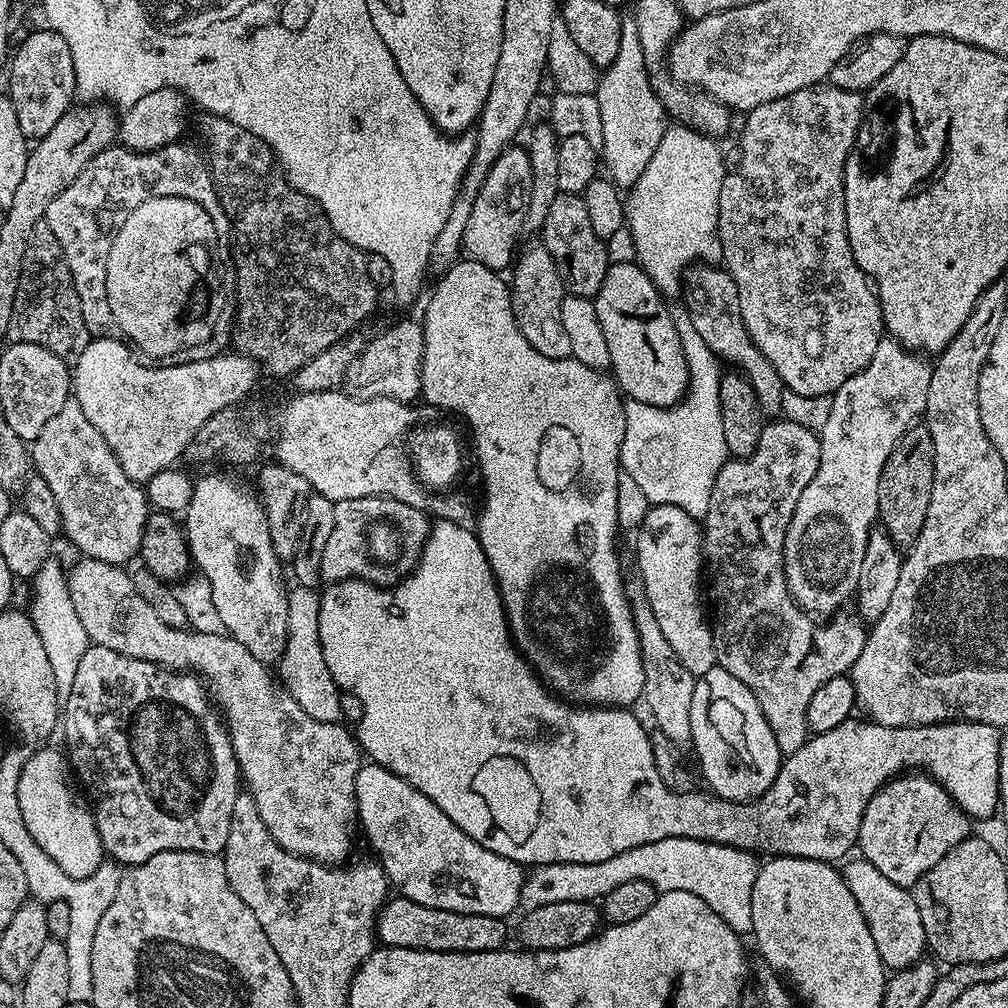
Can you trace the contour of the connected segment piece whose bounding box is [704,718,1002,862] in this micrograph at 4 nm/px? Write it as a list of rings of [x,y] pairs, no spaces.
[[[850,718],[846,722],[842,722],[838,726],[834,726],[834,730],[826,730],[825,732],[817,732],[802,746],[802,750],[798,750],[794,754],[783,757],[780,769],[776,775],[776,781],[770,786],[770,790],[766,790],[760,796],[751,802],[737,802],[735,800],[721,800],[719,796],[712,794],[712,804],[708,804],[708,808],[704,808],[704,832],[712,832],[712,836],[716,836],[716,844],[725,844],[726,841],[732,840],[732,848],[742,848],[746,852],[753,854],[761,854],[760,852],[768,852],[772,856],[801,856],[807,860],[823,860],[825,862],[843,861],[849,855],[848,851],[853,851],[854,845],[857,843],[860,834],[860,823],[862,822],[862,814],[864,807],[870,802],[872,797],[883,784],[887,784],[889,780],[899,777],[905,770],[926,770],[927,775],[938,781],[948,793],[952,795],[952,800],[962,809],[970,818],[976,816],[996,816],[1000,806],[1000,738],[1001,729],[990,726],[989,724],[973,724],[971,720],[954,720],[943,724],[907,724],[905,728],[891,728],[890,726],[882,726],[874,724],[867,719]]]

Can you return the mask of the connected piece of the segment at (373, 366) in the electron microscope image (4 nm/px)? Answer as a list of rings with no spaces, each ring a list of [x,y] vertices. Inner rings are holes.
[[[419,319],[400,320],[393,328],[377,334],[373,340],[369,339],[364,349],[357,354],[356,361],[348,368],[346,384],[359,399],[373,400],[374,398],[390,398],[412,402],[421,395],[420,391],[420,367],[424,357],[424,326]]]

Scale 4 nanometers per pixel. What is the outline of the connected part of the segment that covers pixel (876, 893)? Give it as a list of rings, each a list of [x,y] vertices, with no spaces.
[[[855,859],[843,865],[842,875],[850,894],[854,894],[854,902],[858,902],[858,910],[862,910],[862,918],[866,918],[866,926],[870,926],[870,935],[874,937],[874,946],[878,946],[885,969],[909,968],[926,952],[922,914],[918,914],[915,895],[890,882],[869,860]]]

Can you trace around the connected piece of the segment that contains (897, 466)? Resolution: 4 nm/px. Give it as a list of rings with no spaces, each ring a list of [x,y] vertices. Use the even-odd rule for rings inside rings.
[[[917,422],[906,430],[906,434],[902,434],[894,450],[890,450],[882,478],[878,478],[878,520],[897,548],[907,550],[918,538],[926,522],[933,486],[934,442],[930,438],[927,423]]]

